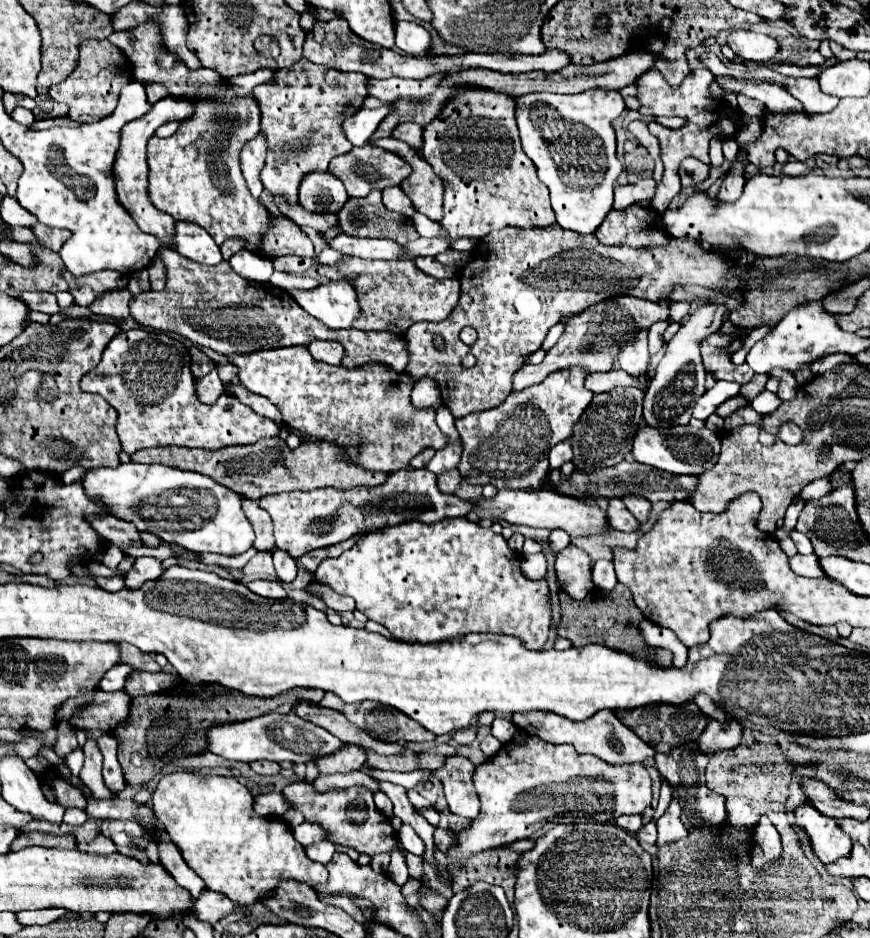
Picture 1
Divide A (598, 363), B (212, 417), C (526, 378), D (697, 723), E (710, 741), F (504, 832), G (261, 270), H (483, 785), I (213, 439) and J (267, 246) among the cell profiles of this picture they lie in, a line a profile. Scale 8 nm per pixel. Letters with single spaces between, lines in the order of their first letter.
A C
B I
D
E
F H
G
J

